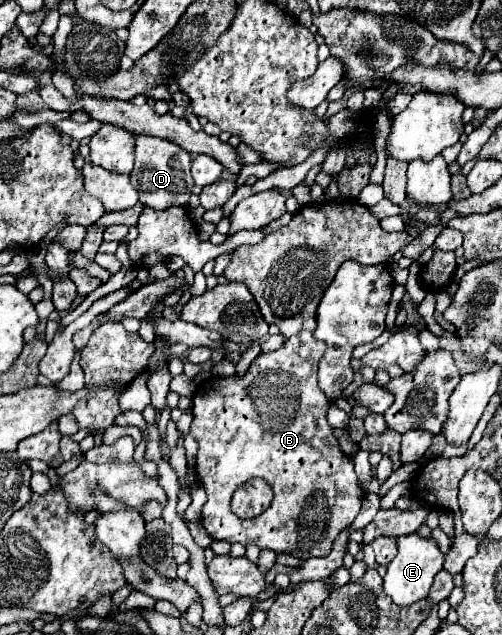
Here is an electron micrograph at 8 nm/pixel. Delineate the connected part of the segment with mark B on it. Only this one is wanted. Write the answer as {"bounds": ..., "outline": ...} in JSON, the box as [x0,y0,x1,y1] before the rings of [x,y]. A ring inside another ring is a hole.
{"bounds":[191,332,363,560],"outline":[[[301,332],[299,336],[293,336],[293,338],[287,338],[287,342],[277,350],[277,352],[269,352],[269,354],[259,354],[253,364],[249,366],[247,374],[243,378],[235,378],[235,376],[229,376],[229,378],[211,378],[203,384],[199,384],[195,396],[193,396],[193,422],[191,422],[191,434],[193,438],[199,442],[199,456],[197,456],[197,466],[195,466],[195,474],[197,474],[197,480],[199,484],[205,488],[207,492],[207,502],[203,506],[203,512],[201,512],[201,524],[203,528],[207,530],[207,534],[215,540],[227,540],[229,544],[255,544],[259,546],[261,550],[263,548],[269,548],[277,554],[285,552],[285,554],[291,554],[299,560],[307,560],[307,558],[313,558],[313,556],[327,556],[331,552],[331,546],[333,542],[337,540],[337,536],[349,528],[355,520],[355,516],[359,514],[361,510],[361,498],[363,498],[363,488],[359,486],[359,480],[355,476],[355,470],[353,470],[353,458],[347,458],[343,454],[343,450],[339,448],[339,442],[337,438],[333,436],[333,430],[331,426],[327,424],[327,410],[329,410],[329,400],[327,396],[323,396],[321,388],[317,386],[317,362],[321,360],[323,356],[323,344],[319,344],[319,340],[313,338],[313,332]],[[251,478],[263,478],[265,482],[269,482],[269,486],[273,486],[275,490],[275,498],[273,498],[273,504],[255,520],[241,520],[237,518],[233,512],[231,512],[231,492],[235,492],[243,482],[251,480]]]}

